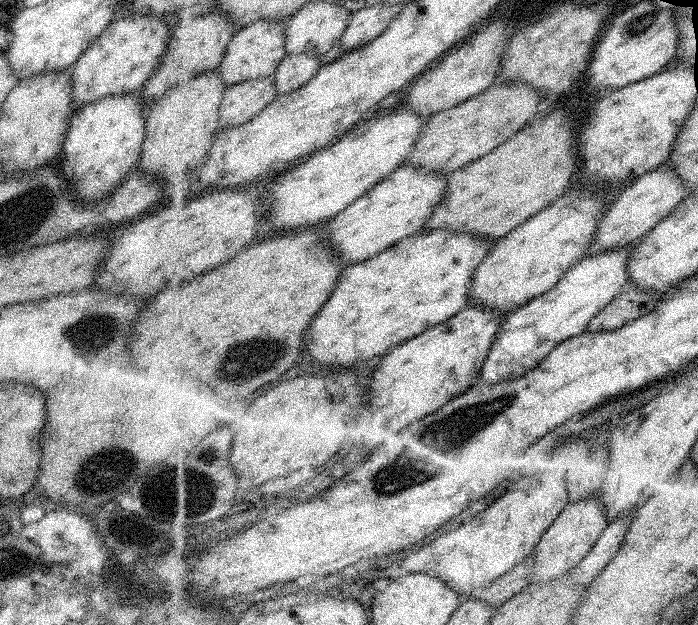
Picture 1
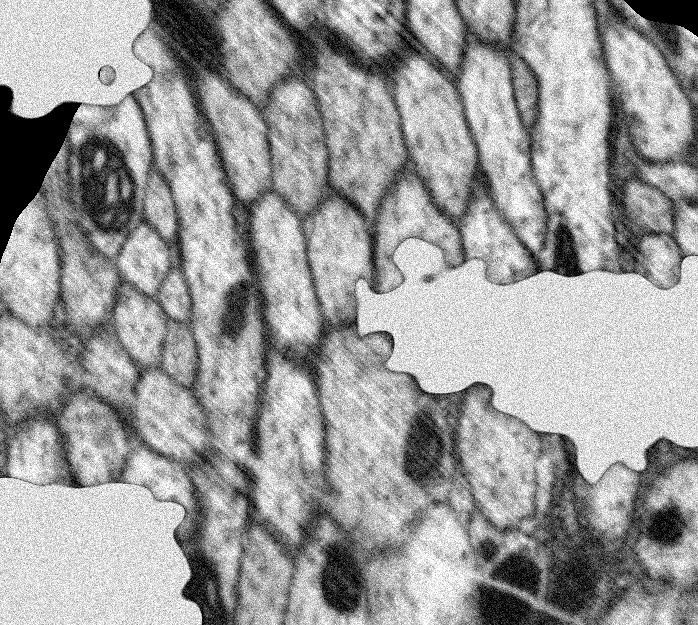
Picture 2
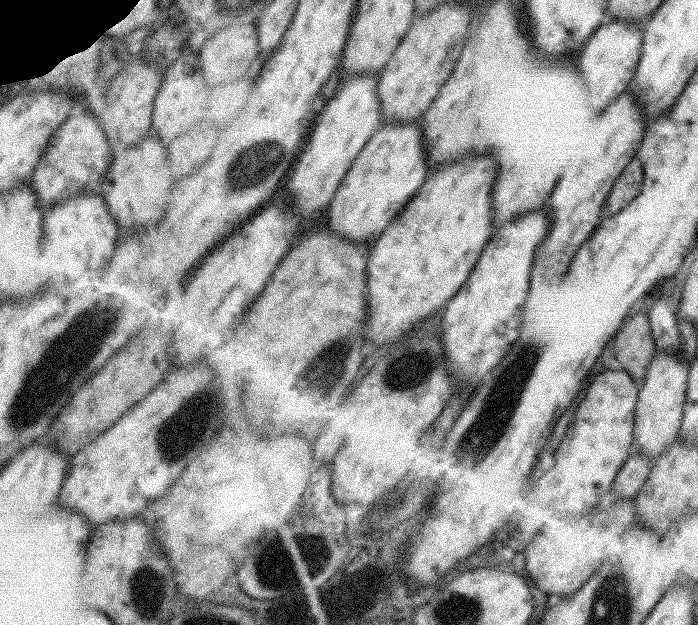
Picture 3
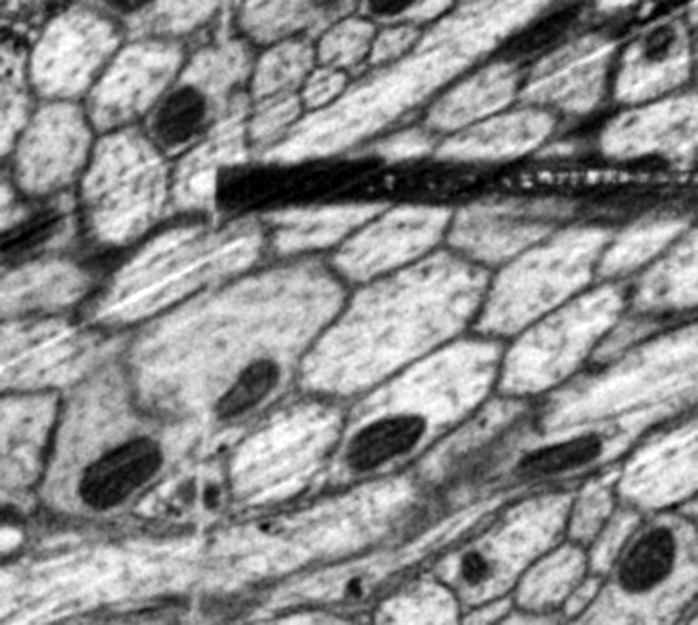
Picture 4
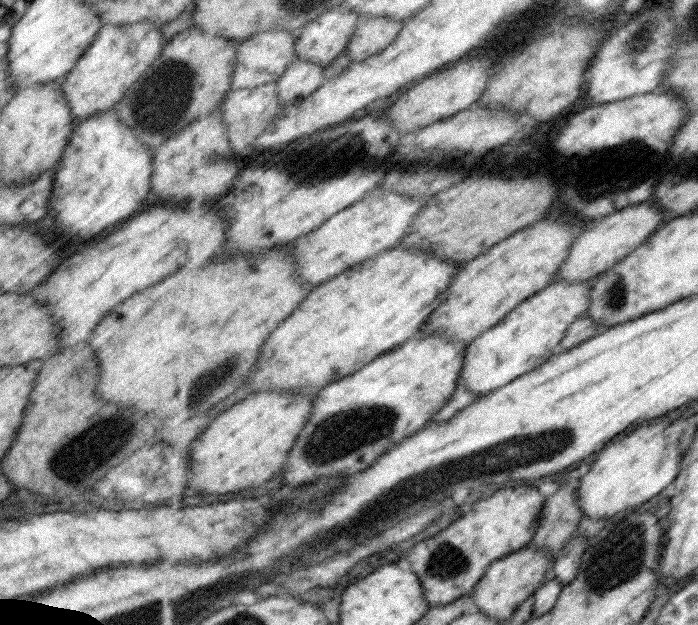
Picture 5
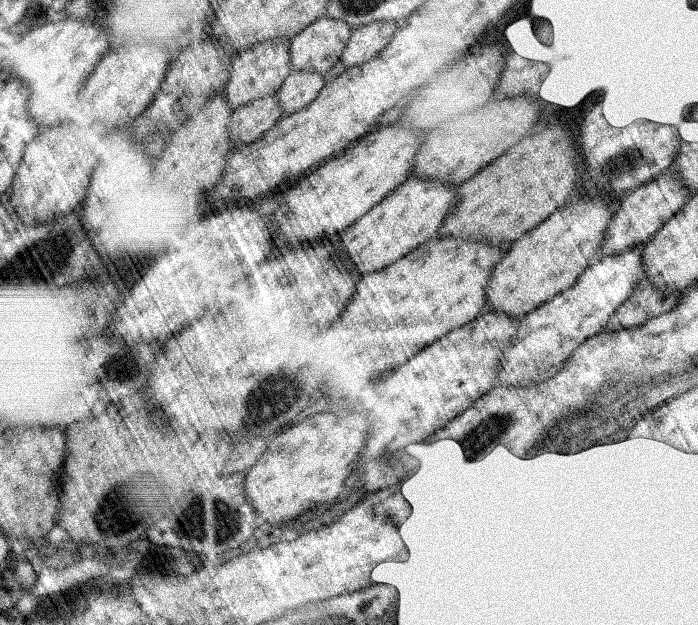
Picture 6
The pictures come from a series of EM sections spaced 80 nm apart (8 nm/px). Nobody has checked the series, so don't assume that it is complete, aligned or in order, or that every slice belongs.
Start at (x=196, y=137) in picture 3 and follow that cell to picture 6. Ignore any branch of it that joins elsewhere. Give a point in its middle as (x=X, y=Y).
(x=253, y=122)

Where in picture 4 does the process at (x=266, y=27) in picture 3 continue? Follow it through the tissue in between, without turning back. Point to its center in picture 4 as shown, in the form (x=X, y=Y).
(x=392, y=43)

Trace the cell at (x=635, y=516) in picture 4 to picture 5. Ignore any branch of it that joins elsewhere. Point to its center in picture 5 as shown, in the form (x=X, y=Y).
(x=568, y=566)

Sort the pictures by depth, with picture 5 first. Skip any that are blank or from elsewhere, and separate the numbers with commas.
5, 4, 6, 1, 2, 3

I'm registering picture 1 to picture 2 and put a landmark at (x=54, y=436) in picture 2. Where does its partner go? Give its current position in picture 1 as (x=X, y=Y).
(x=123, y=11)

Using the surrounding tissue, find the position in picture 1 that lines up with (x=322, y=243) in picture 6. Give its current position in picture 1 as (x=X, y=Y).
(x=304, y=233)

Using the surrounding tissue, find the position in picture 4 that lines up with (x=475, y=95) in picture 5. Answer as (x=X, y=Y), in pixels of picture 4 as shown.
(x=488, y=108)

